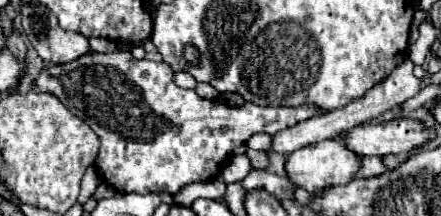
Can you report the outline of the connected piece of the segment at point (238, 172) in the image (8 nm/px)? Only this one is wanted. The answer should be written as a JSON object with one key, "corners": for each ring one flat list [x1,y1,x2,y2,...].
{"corners":[[243,154,243,156,233,156,231,160,229,160,229,164,221,170,221,174,217,176,221,182,225,182,225,184,231,184,231,182,241,182,245,176,247,176,247,172,251,170,251,162,249,162,249,158]]}

